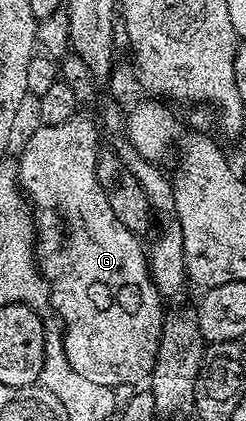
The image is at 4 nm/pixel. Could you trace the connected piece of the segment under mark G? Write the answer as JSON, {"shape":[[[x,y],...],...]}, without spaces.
{"shape":[[[75,113],[72,118],[67,123],[61,123],[60,125],[38,125],[38,128],[30,135],[30,140],[22,147],[22,156],[19,159],[16,159],[16,166],[18,169],[18,186],[21,187],[23,196],[28,200],[29,206],[33,208],[32,214],[36,220],[36,264],[37,270],[40,272],[41,278],[44,280],[45,286],[46,283],[50,286],[48,288],[48,303],[49,306],[54,306],[54,311],[56,314],[62,318],[62,323],[60,323],[60,330],[62,332],[62,343],[64,345],[64,352],[67,354],[68,361],[75,373],[79,374],[81,377],[84,377],[85,380],[92,381],[93,384],[104,385],[111,387],[113,389],[126,389],[131,385],[129,383],[138,383],[141,381],[149,380],[152,369],[156,365],[156,353],[158,352],[158,346],[160,345],[160,333],[162,332],[162,325],[164,322],[164,310],[162,311],[162,306],[164,306],[164,301],[159,295],[156,285],[152,281],[150,276],[150,265],[148,262],[148,251],[144,246],[144,243],[141,243],[139,236],[135,232],[130,231],[124,225],[120,225],[120,221],[116,218],[116,213],[112,213],[112,205],[108,205],[108,197],[104,197],[104,189],[100,189],[100,181],[96,177],[96,169],[98,168],[98,156],[100,154],[100,146],[98,147],[98,131],[100,135],[100,127],[97,122],[94,123],[89,119],[88,116],[82,115],[82,113]]]}

